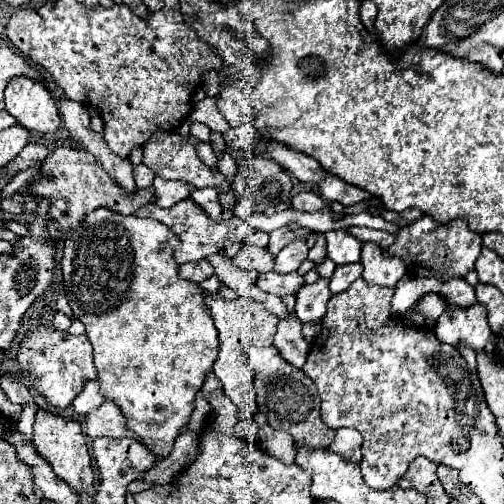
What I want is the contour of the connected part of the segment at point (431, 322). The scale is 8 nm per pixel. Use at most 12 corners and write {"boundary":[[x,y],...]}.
{"boundary":[[425,294],[409,322],[433,328],[443,314],[443,296]]}

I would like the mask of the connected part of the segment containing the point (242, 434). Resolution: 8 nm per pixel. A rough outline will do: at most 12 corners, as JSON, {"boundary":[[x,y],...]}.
{"boundary":[[239,420],[235,434],[251,440],[257,434],[255,420]]}

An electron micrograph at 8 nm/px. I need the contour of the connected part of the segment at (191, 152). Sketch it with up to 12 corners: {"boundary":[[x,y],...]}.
{"boundary":[[155,132],[143,164],[167,180],[225,188],[221,172],[197,156],[199,142]]}

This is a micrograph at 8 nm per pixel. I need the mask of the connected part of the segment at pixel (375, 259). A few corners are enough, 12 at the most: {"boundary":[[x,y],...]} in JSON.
{"boundary":[[363,242],[363,280],[395,286],[407,272],[399,256]]}

